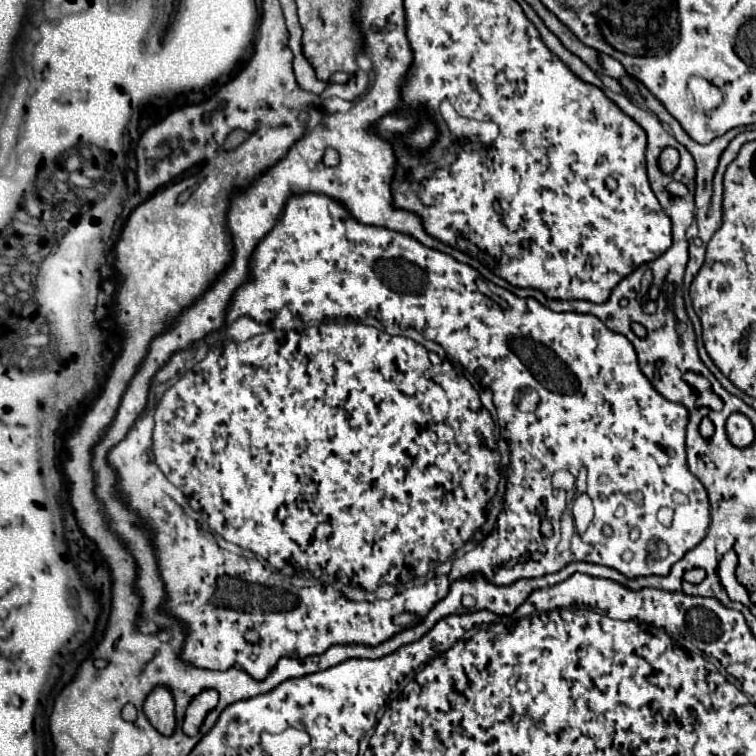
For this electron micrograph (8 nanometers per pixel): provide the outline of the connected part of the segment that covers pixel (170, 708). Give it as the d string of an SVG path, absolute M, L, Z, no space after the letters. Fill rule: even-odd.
M158 685L156 689L152 689L144 701L144 715L162 735L170 735L176 725L172 691L164 685Z

